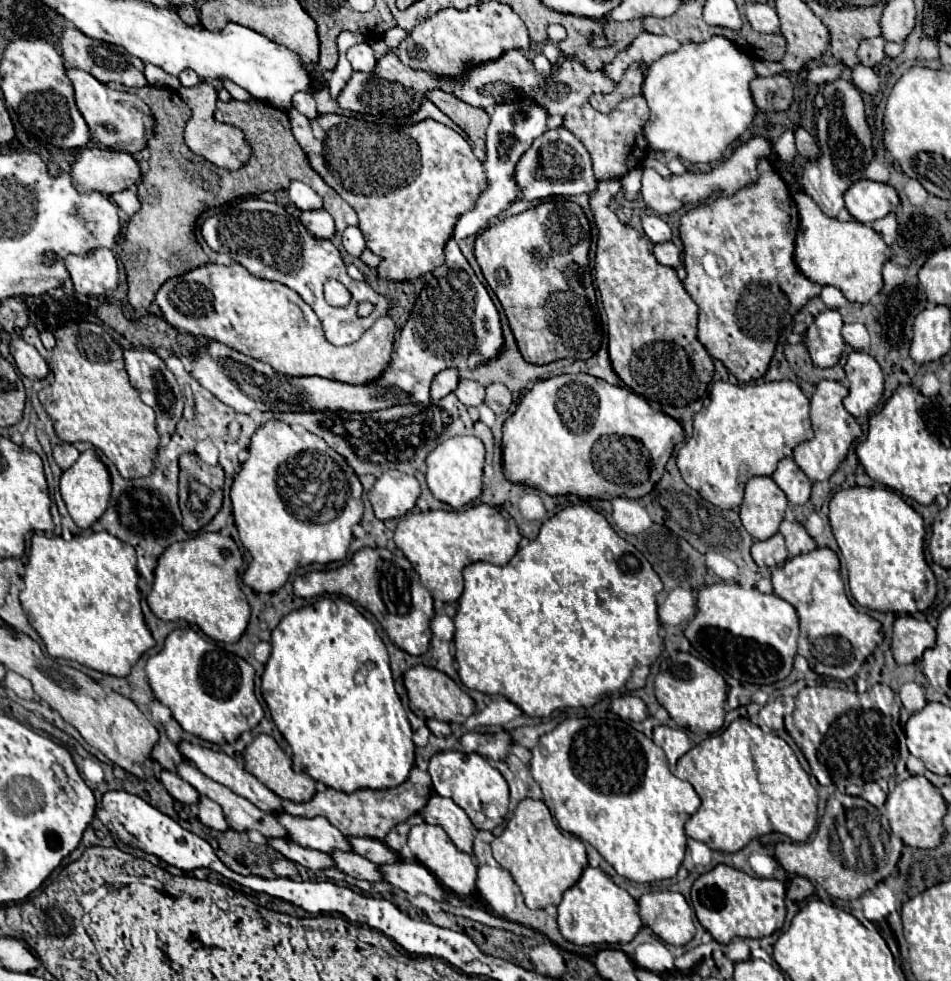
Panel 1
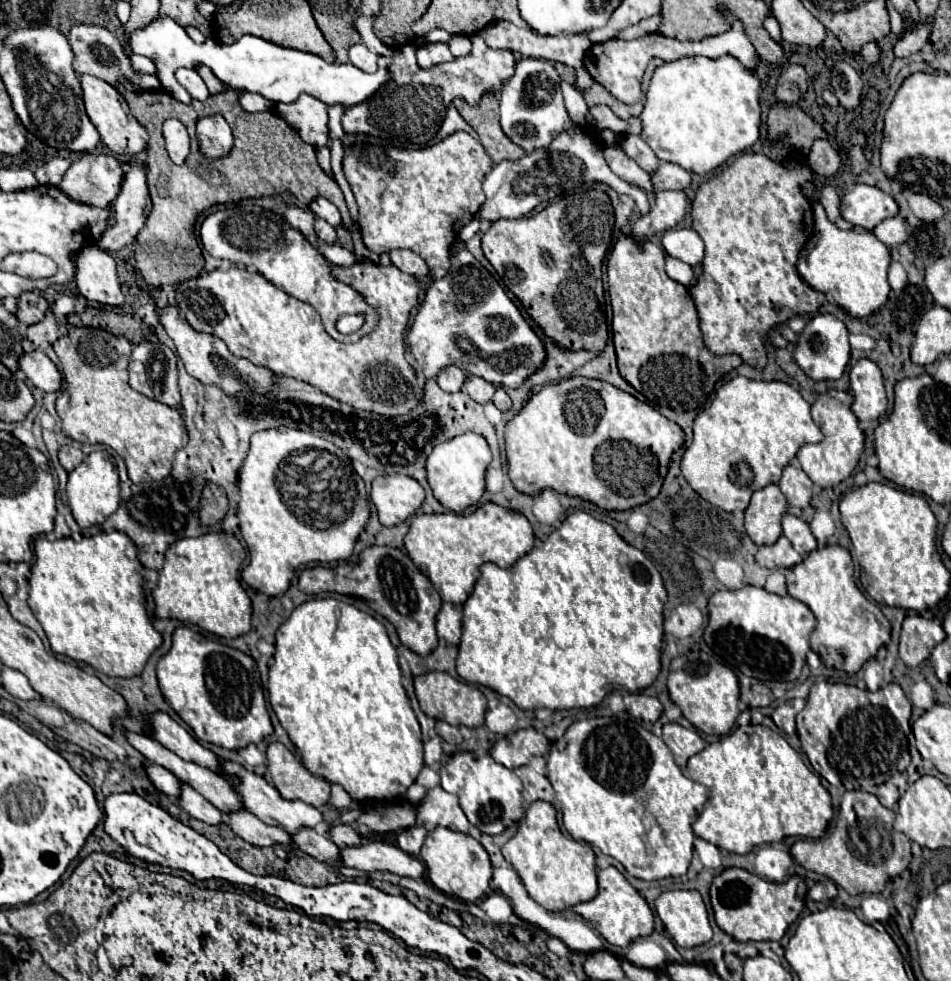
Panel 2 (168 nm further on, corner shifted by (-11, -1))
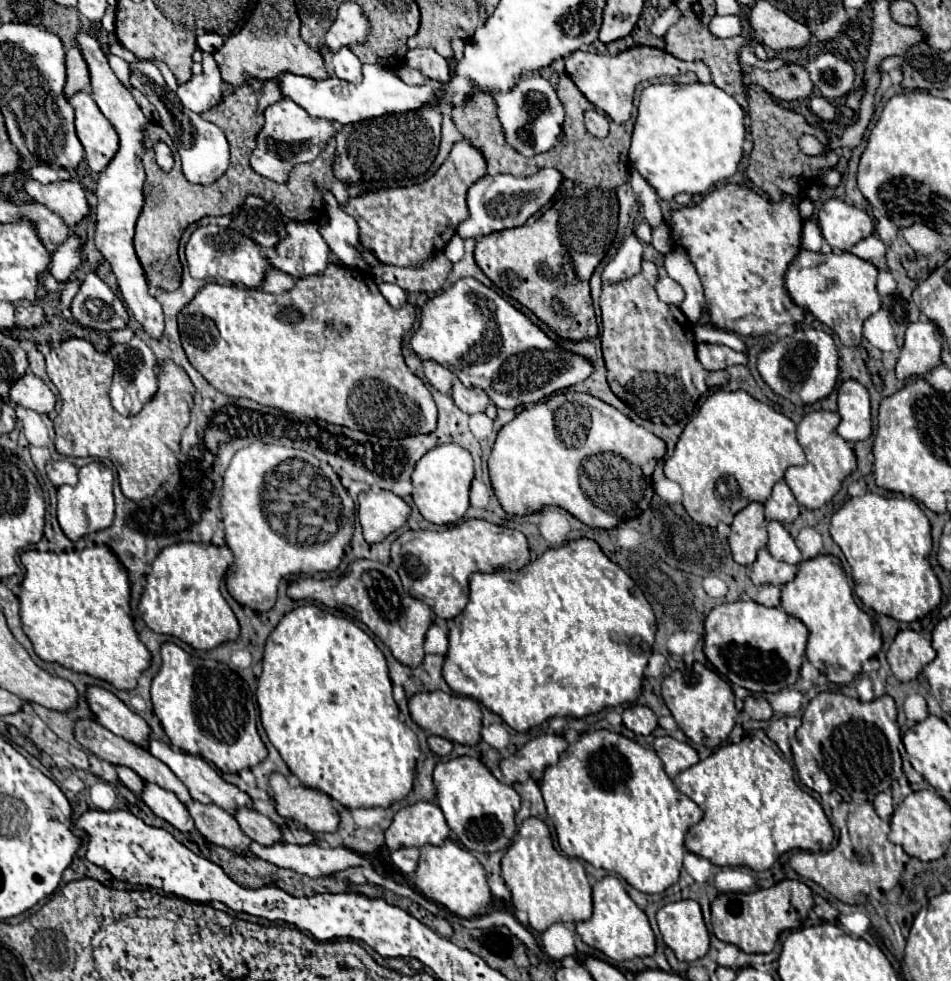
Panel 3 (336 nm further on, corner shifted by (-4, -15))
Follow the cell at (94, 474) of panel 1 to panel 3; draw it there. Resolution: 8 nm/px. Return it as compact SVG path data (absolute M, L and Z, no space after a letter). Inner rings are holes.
M91 462L79 470L79 482L75 486L59 486L57 490L57 520L63 534L77 542L85 534L93 534L111 526L115 518L113 504L113 470L103 462Z

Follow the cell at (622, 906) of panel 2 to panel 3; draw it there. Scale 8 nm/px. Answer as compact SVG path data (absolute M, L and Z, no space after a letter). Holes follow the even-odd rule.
M605 876L593 886L593 916L591 920L577 924L577 934L587 946L601 950L611 960L633 960L655 954L655 934L645 912L637 908L615 876Z

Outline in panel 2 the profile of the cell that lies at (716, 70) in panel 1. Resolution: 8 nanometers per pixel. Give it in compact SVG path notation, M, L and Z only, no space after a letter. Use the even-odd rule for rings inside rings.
M690 56L654 70L642 118L642 140L660 160L706 174L760 138L760 78L734 56Z

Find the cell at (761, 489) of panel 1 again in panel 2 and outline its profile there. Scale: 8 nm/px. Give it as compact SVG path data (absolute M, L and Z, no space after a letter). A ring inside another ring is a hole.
M776 484L752 494L750 506L746 508L744 526L754 544L774 544L782 534L782 518L788 514L790 506L786 496L778 490Z

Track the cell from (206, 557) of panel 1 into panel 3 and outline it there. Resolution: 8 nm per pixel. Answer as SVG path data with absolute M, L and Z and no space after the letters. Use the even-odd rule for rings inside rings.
M171 544L163 548L151 564L147 584L139 600L139 612L145 624L159 634L169 634L195 650L211 650L239 636L239 624L229 604L221 596L221 580L233 562L227 546L213 544Z

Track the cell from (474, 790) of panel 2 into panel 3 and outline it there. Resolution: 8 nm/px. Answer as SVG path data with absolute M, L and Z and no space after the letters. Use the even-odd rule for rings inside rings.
M459 756L439 762L433 772L433 782L437 788L437 804L443 810L447 824L467 850L497 852L511 844L517 832L515 812L519 808L519 794L513 786L499 782L481 760Z

